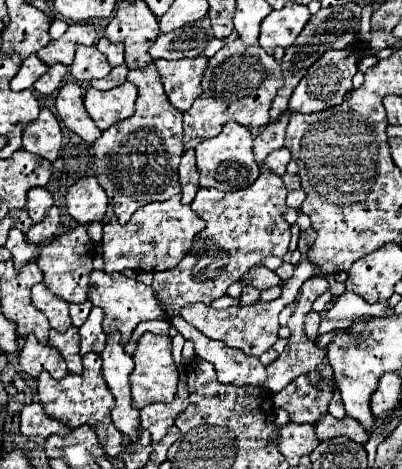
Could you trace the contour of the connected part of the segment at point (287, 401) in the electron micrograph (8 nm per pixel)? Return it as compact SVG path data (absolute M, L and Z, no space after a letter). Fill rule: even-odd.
M302 374L292 380L284 390L272 396L276 408L284 408L290 420L296 424L314 424L322 414L328 412L328 402L332 398L330 386L322 380L322 388L314 388L310 380Z

